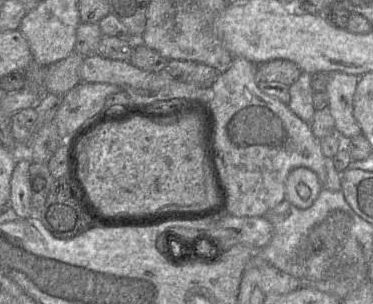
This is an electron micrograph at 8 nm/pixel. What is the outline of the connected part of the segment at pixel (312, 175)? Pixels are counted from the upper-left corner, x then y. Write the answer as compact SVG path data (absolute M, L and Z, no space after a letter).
M305 167L293 169L285 182L285 200L300 208L310 208L323 189L315 172Z

